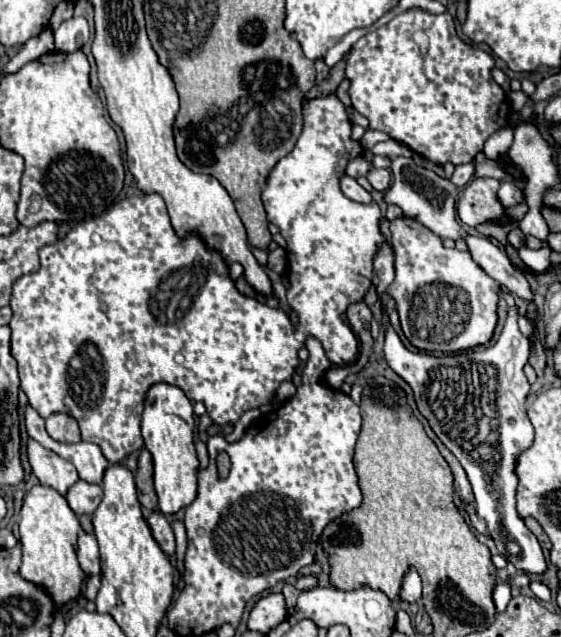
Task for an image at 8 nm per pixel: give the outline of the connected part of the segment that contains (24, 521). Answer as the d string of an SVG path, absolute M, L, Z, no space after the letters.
M34 485L20 507L20 545L22 545L22 567L20 575L32 581L54 597L56 605L62 607L70 599L80 595L84 573L76 559L76 537L80 531L78 515L70 509L66 497L48 485Z

